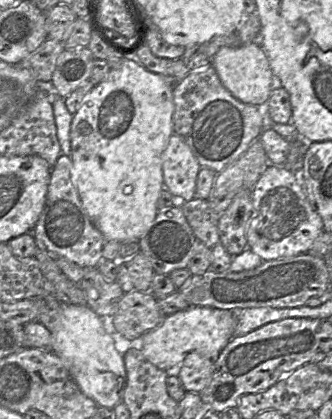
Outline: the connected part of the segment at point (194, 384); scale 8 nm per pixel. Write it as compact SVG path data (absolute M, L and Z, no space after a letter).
M190 352L175 373L187 392L201 392L209 385L214 369L214 361L198 352Z

